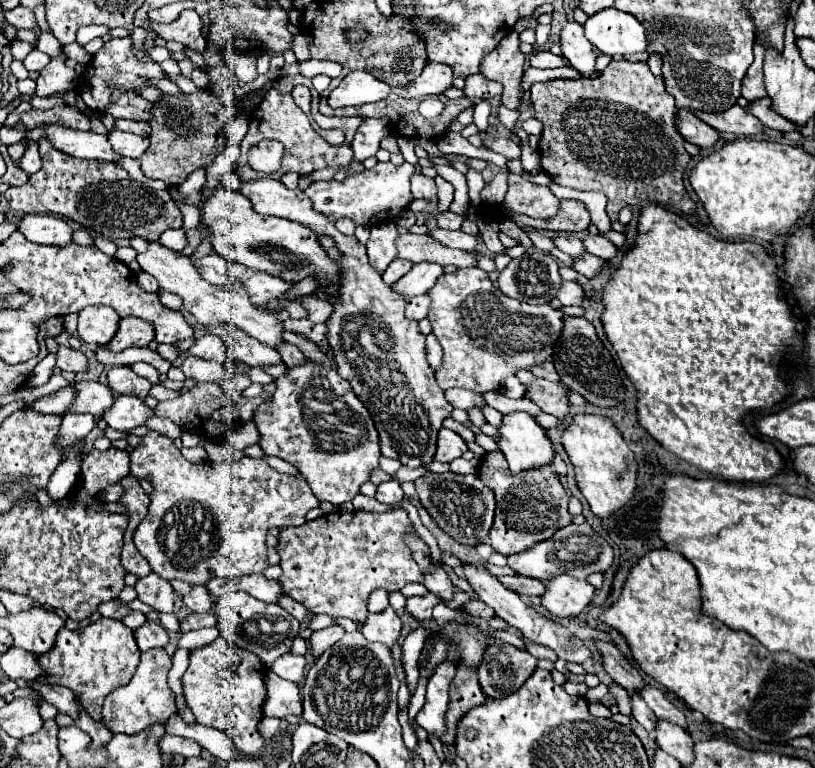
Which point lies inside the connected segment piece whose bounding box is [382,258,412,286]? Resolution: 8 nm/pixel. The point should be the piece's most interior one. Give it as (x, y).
(397, 268)

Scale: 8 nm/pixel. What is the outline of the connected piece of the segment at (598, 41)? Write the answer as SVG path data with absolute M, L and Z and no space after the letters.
M606 8L590 16L584 24L586 38L604 54L622 56L646 50L646 30L630 14Z

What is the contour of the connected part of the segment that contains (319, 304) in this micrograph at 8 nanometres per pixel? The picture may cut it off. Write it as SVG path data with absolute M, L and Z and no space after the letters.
M300 296L300 302L308 310L308 320L310 322L326 322L330 318L332 310L334 310L330 302L316 300L316 298L310 298L310 296Z

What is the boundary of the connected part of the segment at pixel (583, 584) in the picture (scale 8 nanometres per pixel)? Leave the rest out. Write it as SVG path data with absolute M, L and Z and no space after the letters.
M562 574L546 584L546 590L540 600L550 614L572 618L580 616L588 608L594 592L596 588L590 586L586 580L576 580L572 576Z

